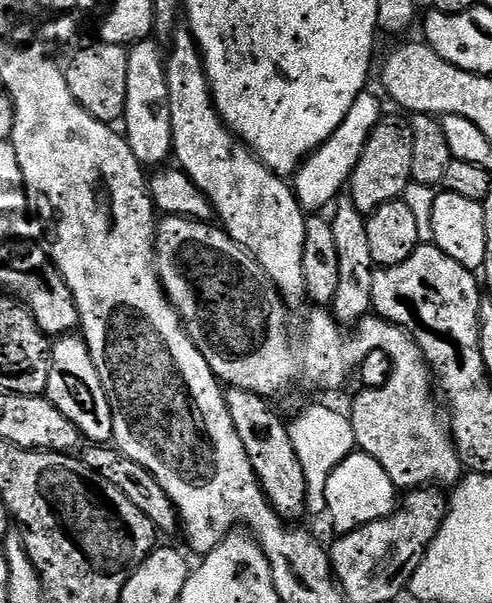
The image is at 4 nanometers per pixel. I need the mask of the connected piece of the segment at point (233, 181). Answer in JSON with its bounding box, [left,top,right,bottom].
[165,26,306,303]

